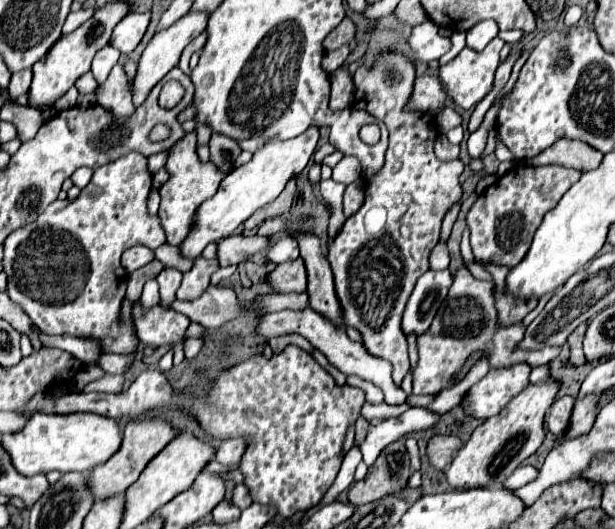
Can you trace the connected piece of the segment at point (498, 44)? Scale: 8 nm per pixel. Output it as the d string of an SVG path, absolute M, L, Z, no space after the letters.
M495 37L483 51L473 51L473 49L465 47L453 61L439 67L439 79L445 83L447 97L453 101L453 105L457 105L461 109L473 109L479 101L483 101L483 97L493 87L495 69L499 65L499 51L503 49L503 45L505 43L499 37Z

